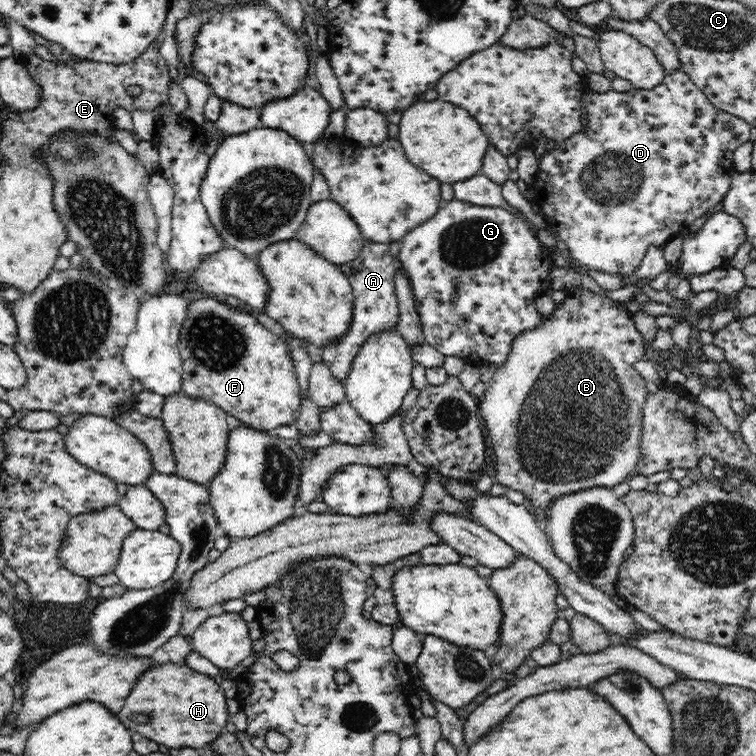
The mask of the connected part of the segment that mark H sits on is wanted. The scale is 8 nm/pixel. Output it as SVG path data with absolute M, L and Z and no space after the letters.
M161 659L138 677L137 684L130 692L130 698L126 698L120 714L116 715L118 719L122 718L122 722L126 722L126 726L130 726L130 730L136 730L144 738L150 738L168 748L192 747L202 750L225 732L231 714L228 713L227 698L218 680L196 672L186 664Z

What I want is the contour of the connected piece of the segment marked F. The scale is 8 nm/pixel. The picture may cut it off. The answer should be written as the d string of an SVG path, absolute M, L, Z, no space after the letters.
M218 298L194 300L189 304L181 328L179 352L182 358L182 394L212 401L257 431L273 432L278 426L292 424L299 415L302 396L289 348L283 337L265 328L256 317L238 311Z

